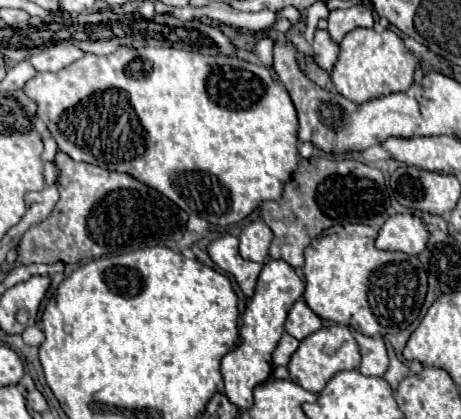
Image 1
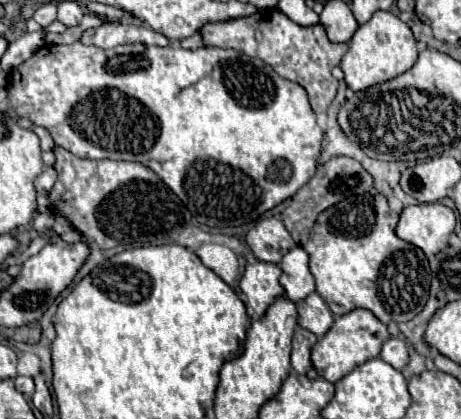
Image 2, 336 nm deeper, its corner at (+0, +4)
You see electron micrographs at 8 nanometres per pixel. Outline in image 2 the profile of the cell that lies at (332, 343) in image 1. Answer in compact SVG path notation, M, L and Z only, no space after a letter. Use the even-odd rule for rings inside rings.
M356 308L344 316L338 316L332 328L316 342L316 346L312 348L312 364L322 378L326 378L328 382L338 382L356 366L364 364L370 358L378 358L380 348L384 340L388 340L388 336L388 326L384 322L376 320L376 316L366 308Z

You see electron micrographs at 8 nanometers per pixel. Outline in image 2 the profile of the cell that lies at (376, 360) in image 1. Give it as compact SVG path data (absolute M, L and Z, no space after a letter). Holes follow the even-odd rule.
M392 338L382 346L382 360L386 360L390 366L394 366L396 370L402 370L408 362L410 362L410 354L408 354L408 346L402 338Z

